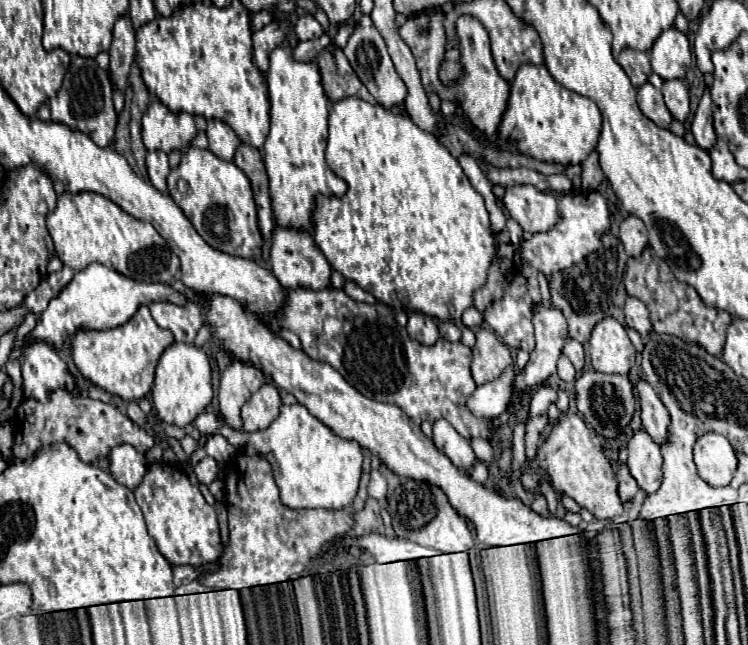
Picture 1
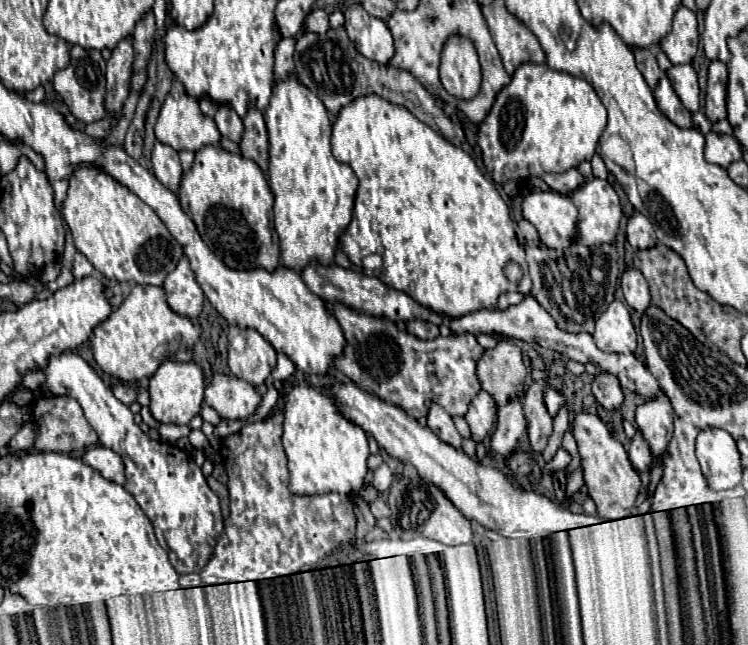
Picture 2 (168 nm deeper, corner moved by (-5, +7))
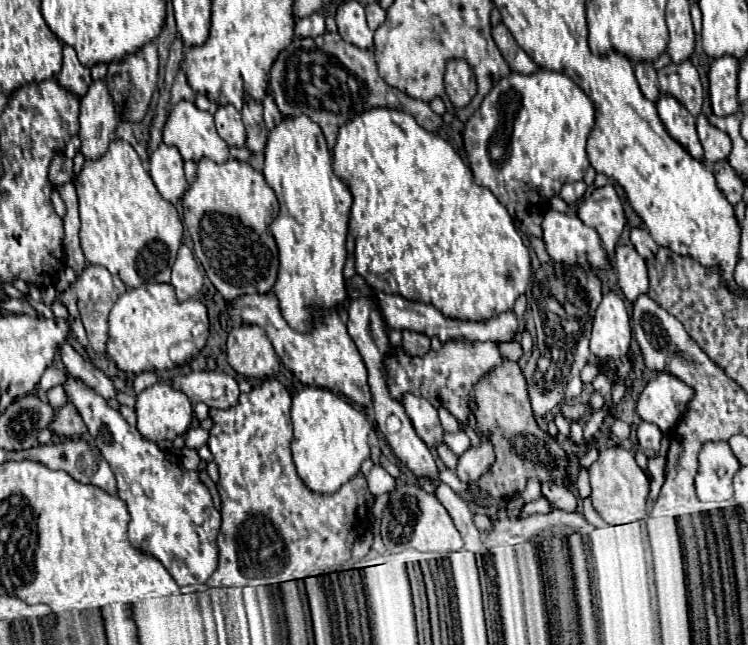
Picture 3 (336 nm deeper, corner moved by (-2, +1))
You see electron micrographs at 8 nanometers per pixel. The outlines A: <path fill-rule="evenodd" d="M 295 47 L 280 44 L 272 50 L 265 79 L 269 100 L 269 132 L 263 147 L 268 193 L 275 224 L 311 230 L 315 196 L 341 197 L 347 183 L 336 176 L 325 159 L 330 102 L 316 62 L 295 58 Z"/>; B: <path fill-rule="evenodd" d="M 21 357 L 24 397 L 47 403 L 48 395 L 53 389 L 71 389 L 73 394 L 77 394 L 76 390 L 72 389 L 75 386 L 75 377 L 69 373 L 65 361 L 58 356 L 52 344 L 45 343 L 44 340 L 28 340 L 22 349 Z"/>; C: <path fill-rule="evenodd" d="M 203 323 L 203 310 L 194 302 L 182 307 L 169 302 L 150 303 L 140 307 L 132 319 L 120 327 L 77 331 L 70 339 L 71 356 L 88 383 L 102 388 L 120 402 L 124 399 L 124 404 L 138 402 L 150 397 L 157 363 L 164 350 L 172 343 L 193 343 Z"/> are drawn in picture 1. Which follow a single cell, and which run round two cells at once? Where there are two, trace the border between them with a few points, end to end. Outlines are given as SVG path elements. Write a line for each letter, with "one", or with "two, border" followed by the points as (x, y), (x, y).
A: one
B: one
C: two, border (148, 306), (153, 320), (159, 326), (166, 329), (172, 335), (175, 342)

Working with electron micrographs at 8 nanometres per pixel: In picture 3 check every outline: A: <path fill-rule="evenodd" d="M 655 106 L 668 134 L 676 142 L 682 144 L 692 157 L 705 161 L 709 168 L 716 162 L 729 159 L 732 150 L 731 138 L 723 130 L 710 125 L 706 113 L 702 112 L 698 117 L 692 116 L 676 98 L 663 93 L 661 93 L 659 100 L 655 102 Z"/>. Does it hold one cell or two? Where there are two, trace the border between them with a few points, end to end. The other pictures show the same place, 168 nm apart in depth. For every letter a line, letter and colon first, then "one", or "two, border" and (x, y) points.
A: two, border (696, 117), (696, 134), (702, 148), (704, 160)

